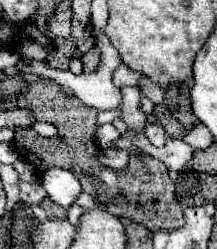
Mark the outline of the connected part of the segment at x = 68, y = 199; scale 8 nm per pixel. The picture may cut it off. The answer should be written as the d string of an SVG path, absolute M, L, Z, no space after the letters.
M49 168L41 178L41 186L47 190L49 200L63 206L65 210L69 210L81 194L79 180L71 170L65 168Z

